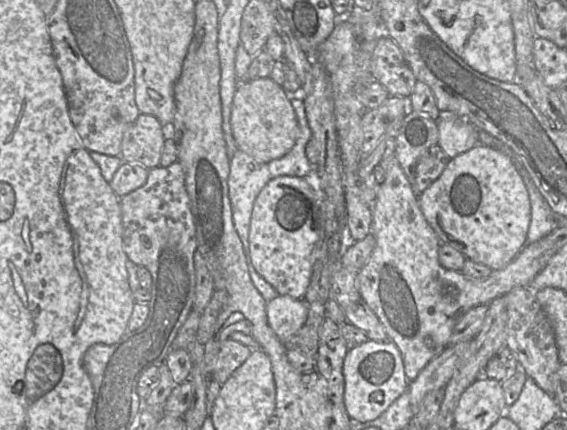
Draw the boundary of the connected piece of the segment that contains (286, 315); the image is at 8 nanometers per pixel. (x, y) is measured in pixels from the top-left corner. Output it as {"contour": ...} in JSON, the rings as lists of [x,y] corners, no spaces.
{"contour":[[[278,295],[267,302],[266,315],[278,339],[285,342],[304,325],[308,308],[303,299]]]}

